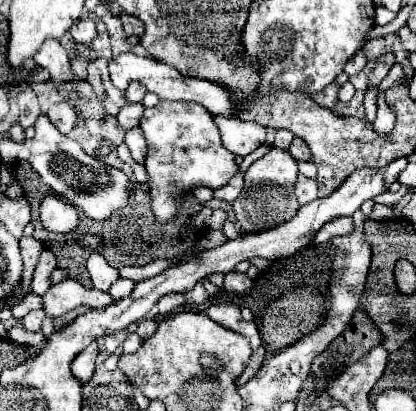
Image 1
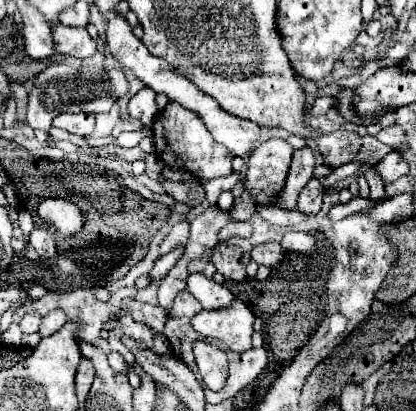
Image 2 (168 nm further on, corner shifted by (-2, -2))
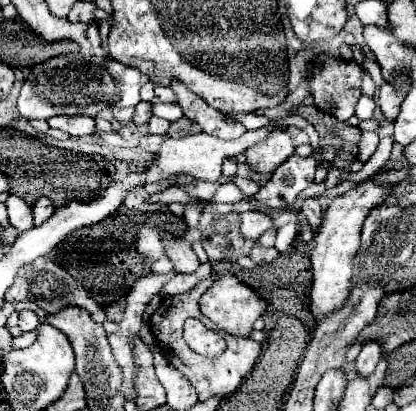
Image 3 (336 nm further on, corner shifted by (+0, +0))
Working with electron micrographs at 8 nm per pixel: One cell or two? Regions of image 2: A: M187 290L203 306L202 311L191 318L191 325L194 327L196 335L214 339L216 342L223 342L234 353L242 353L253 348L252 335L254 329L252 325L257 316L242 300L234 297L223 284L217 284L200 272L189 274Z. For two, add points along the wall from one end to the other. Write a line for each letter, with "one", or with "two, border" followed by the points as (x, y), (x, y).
A: two, border (235, 297), (232, 303), (224, 308), (203, 309)

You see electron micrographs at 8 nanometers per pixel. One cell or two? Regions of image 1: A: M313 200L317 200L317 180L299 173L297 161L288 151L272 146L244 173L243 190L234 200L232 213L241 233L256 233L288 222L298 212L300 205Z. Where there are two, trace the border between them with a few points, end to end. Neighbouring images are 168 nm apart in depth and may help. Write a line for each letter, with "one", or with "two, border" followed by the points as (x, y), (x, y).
A: two, border (299, 173), (295, 179), (293, 194), (301, 204)

